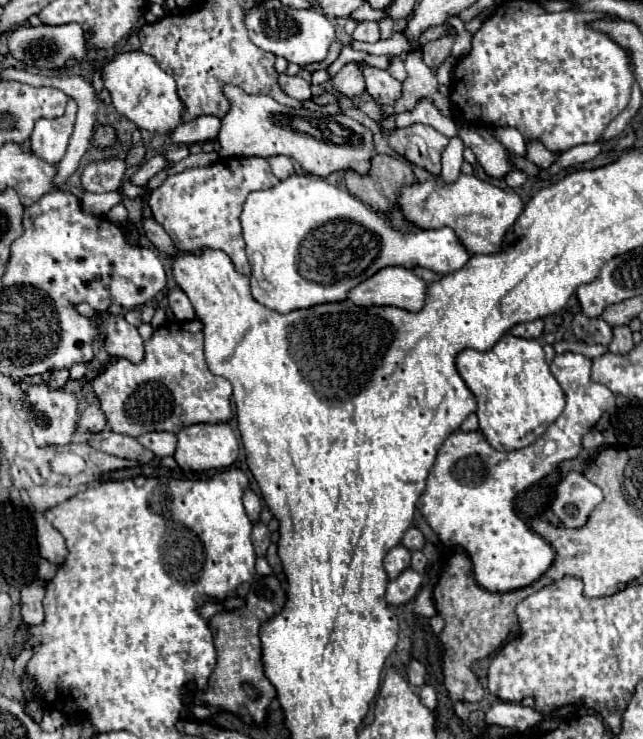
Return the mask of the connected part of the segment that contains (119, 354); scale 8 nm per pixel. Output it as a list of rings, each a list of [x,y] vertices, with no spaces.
[[[99,314],[99,330],[105,334],[105,350],[115,358],[127,358],[133,364],[139,364],[145,358],[143,338],[137,328],[127,324],[123,316]]]

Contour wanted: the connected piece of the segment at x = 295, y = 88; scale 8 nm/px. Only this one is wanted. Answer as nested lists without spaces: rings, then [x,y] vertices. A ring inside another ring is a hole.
[[[279,74],[279,86],[281,90],[291,96],[297,98],[301,102],[311,98],[311,86],[309,82],[305,82],[301,76],[287,76],[287,74]]]

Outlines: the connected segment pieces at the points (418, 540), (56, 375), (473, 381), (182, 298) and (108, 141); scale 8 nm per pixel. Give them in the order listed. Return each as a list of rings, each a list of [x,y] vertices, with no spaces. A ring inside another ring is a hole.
[[[411,526],[411,528],[405,532],[405,536],[403,536],[401,544],[403,544],[407,550],[415,552],[415,550],[421,550],[421,548],[423,548],[425,538],[423,538],[423,534],[421,534],[421,532],[419,532],[415,526]]]
[[[53,370],[53,372],[47,372],[47,374],[43,374],[43,376],[33,376],[33,378],[31,378],[31,384],[47,382],[47,386],[63,388],[67,380],[69,380],[69,372],[67,372],[67,370]]]
[[[505,334],[491,350],[463,350],[457,368],[477,398],[479,430],[495,450],[517,450],[535,442],[565,408],[565,394],[545,362],[543,346],[537,339]]]
[[[175,288],[175,290],[169,292],[169,306],[171,306],[173,314],[175,314],[179,320],[189,321],[195,318],[195,311],[193,306],[191,306],[191,302],[189,302],[189,298],[187,298],[185,292],[179,290],[179,288]]]
[[[99,126],[93,130],[93,136],[91,136],[91,146],[93,148],[109,148],[117,142],[117,134],[115,134],[115,128],[113,126]]]

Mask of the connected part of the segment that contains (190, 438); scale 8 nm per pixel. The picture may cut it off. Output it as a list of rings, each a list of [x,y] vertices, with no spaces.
[[[193,424],[177,438],[175,460],[183,470],[219,470],[237,460],[239,444],[229,424]]]

